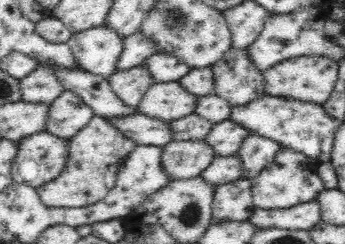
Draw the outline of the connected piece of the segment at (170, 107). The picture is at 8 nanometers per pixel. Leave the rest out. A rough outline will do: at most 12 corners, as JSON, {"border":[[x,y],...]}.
{"border":[[178,82],[153,83],[137,112],[172,122],[195,113]]}

